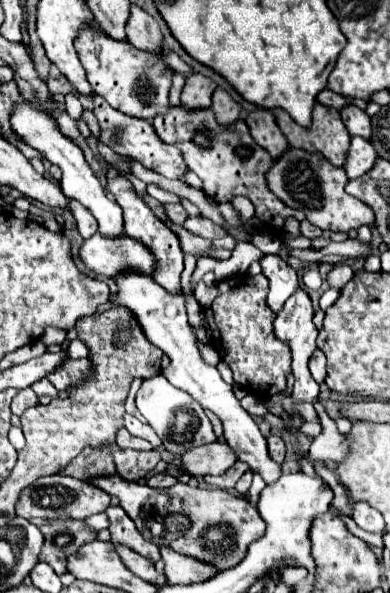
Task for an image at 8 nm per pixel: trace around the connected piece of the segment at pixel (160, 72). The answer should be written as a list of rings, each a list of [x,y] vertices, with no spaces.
[[[84,25],[74,47],[86,69],[92,93],[104,97],[114,109],[140,119],[152,119],[170,109],[168,93],[174,71],[164,63],[162,53],[142,53],[142,49],[134,49],[128,41],[106,37],[96,25]]]

